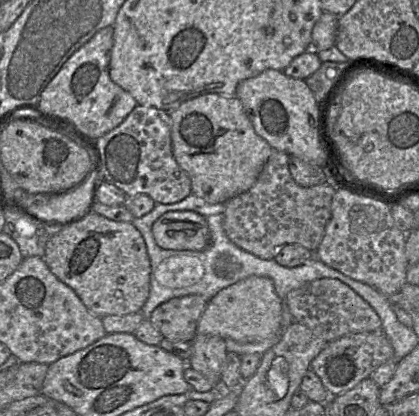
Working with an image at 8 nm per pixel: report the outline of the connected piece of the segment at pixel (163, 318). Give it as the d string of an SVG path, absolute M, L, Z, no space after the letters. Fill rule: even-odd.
M199 295L173 298L155 308L148 320L163 338L192 342L209 301Z

